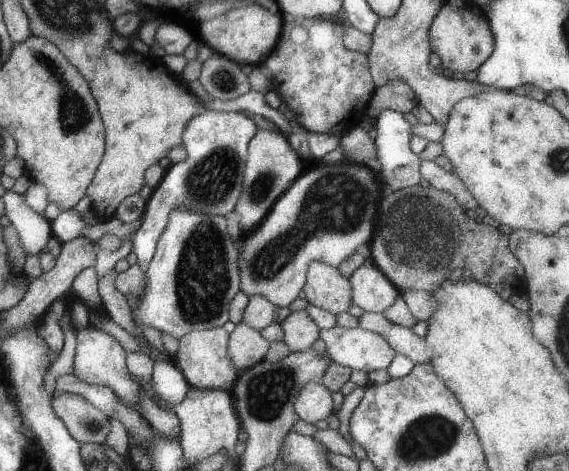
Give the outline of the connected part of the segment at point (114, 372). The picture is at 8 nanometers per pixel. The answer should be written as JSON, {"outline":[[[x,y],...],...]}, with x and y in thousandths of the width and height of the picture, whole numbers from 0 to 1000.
{"outline":[[[160,686],[135,705],[135,732],[128,771],[128,794],[156,817],[192,820],[211,851],[221,858],[244,856],[248,815],[232,807],[225,786],[221,754],[225,747],[197,715],[169,699]]]}

